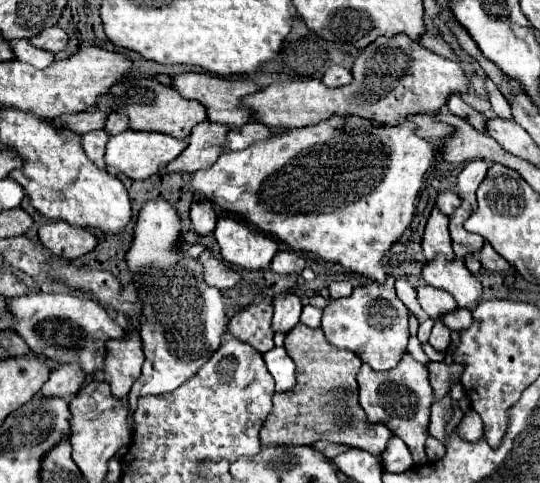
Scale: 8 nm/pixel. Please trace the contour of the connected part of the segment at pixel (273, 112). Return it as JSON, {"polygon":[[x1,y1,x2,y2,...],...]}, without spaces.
{"polygon":[[404,33,394,37,378,37,372,41,354,61,352,75,354,81,350,85,336,89,328,89,316,79,272,83,252,95,242,97,242,103,252,111,254,121,270,129,308,127,338,113,398,125,408,115,438,113,448,103,450,95,462,95,470,85,460,63,422,47]]}

